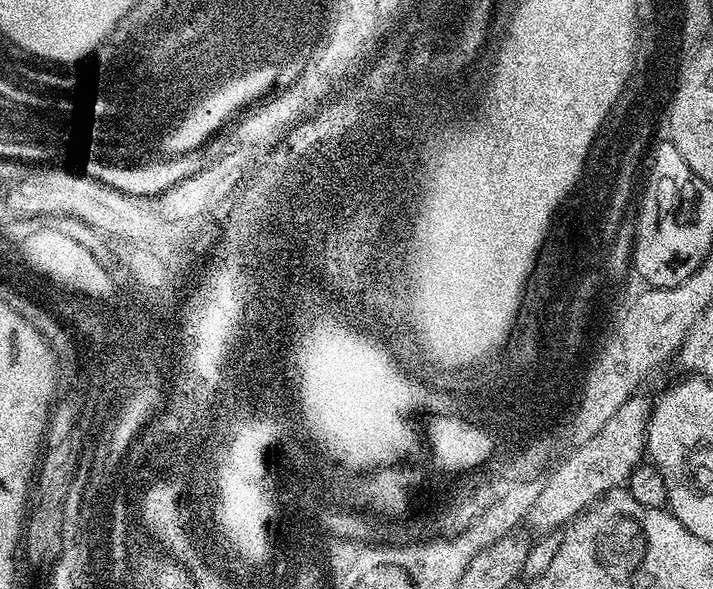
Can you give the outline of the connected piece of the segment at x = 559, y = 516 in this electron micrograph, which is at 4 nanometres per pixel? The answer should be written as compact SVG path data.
M643 394L631 396L618 411L614 418L598 430L598 434L587 437L583 442L577 443L572 451L576 454L552 480L543 477L540 493L534 500L527 512L527 523L532 523L537 528L537 533L548 533L552 529L563 529L572 523L584 509L590 507L595 500L599 500L605 492L613 488L621 487L630 474L646 456L646 445L648 443L648 415L652 412L652 404Z

